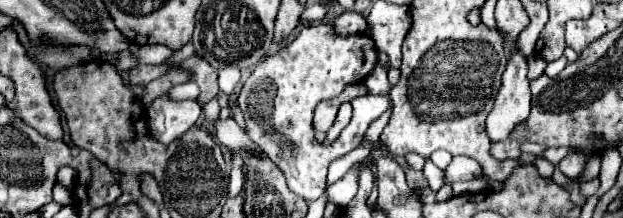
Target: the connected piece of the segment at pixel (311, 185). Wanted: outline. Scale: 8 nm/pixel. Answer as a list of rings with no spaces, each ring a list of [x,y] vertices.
[[[312,24],[278,54],[262,60],[244,82],[238,96],[246,118],[246,134],[262,152],[282,168],[288,188],[304,200],[316,200],[326,190],[326,172],[330,162],[348,154],[362,142],[362,134],[340,134],[334,144],[320,144],[314,136],[312,114],[320,100],[338,96],[348,84],[364,80],[376,66],[378,54],[368,34],[340,36],[332,24]]]

